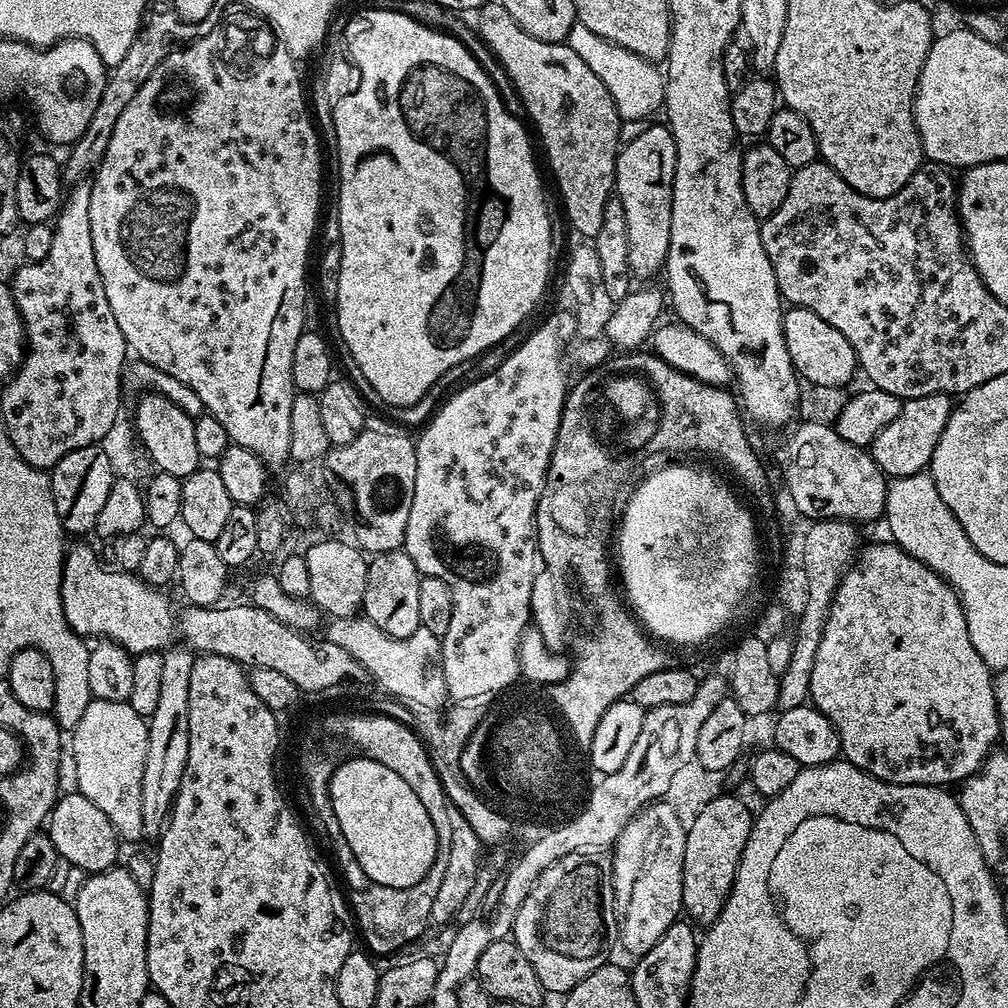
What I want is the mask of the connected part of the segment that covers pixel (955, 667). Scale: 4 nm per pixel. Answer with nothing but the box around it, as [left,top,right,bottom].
[808,544,1000,786]

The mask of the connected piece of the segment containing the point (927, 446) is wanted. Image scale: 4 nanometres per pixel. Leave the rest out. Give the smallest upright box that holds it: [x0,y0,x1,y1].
[870,394,954,478]

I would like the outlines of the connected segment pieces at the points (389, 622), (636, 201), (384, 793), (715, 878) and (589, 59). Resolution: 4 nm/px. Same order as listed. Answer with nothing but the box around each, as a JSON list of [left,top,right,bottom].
[[363,550,421,639],[614,122,675,282],[328,754,438,888],[682,794,754,926],[566,22,665,121]]

